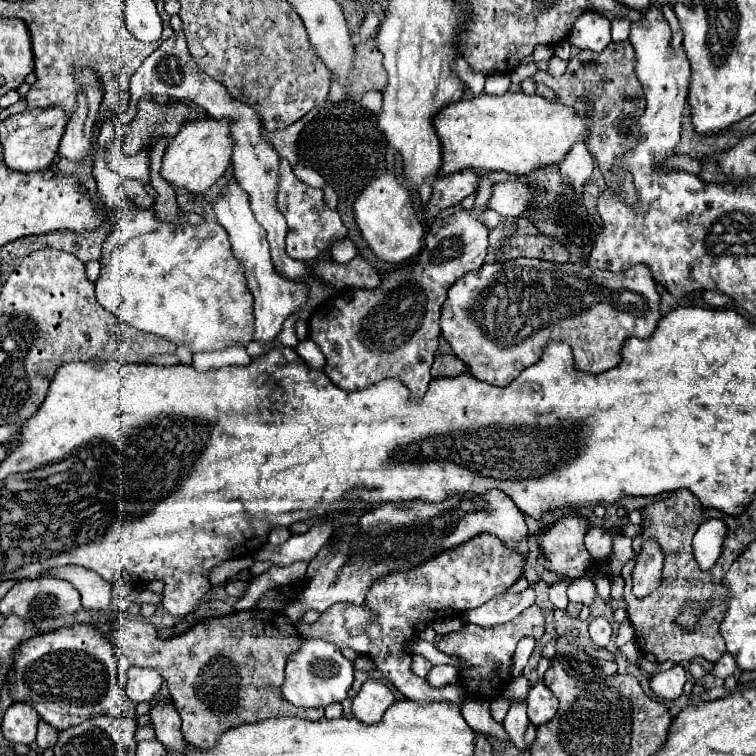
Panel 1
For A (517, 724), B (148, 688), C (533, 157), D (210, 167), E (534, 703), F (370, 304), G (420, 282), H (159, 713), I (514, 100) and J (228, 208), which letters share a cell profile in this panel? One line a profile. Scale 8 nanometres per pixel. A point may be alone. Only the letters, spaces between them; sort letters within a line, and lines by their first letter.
A
B
C I
D
E
F G
H
J

